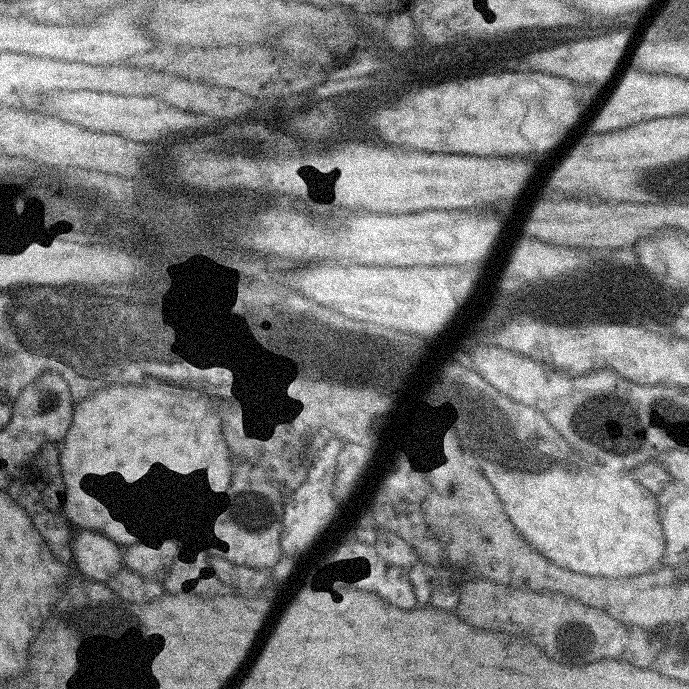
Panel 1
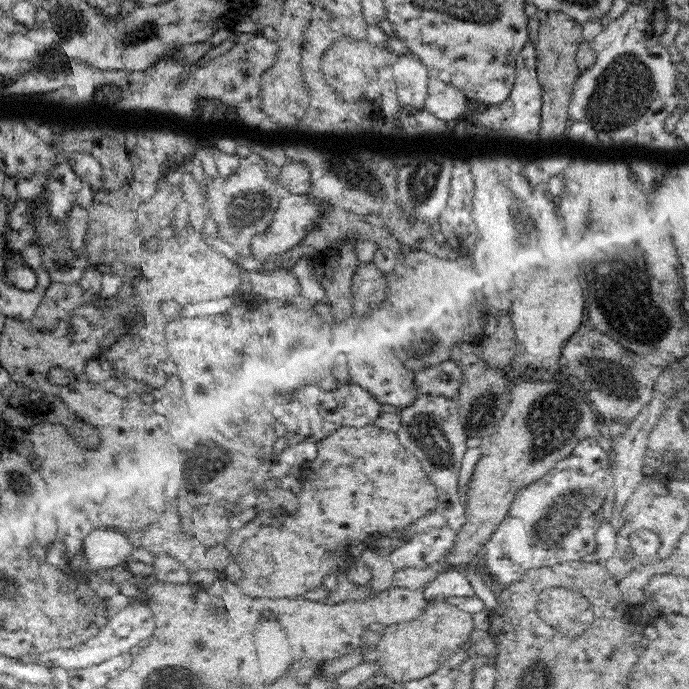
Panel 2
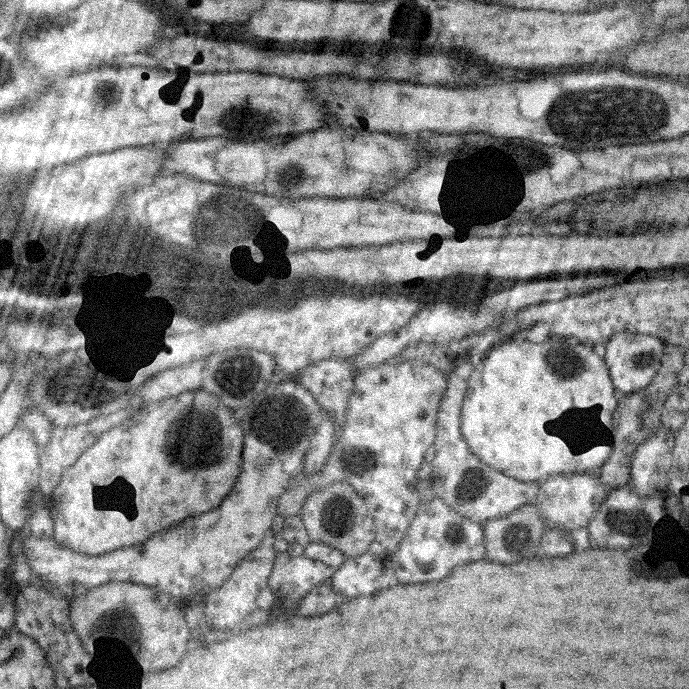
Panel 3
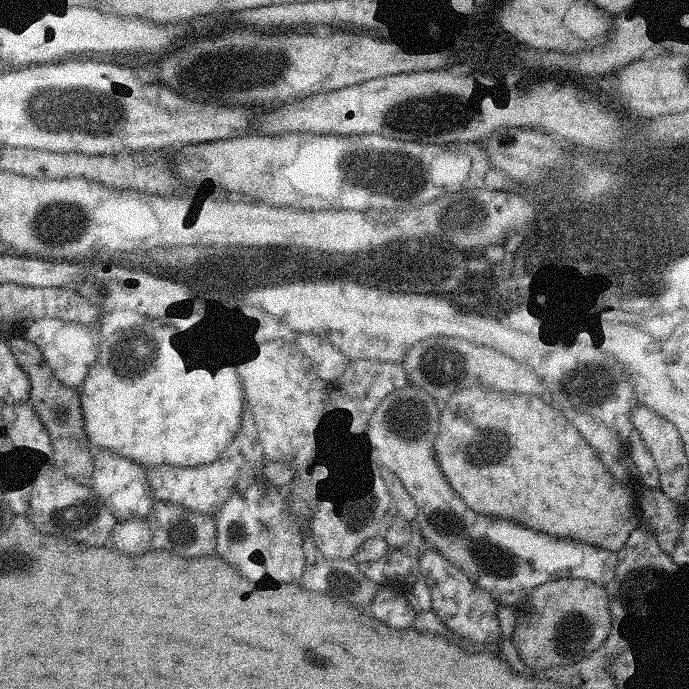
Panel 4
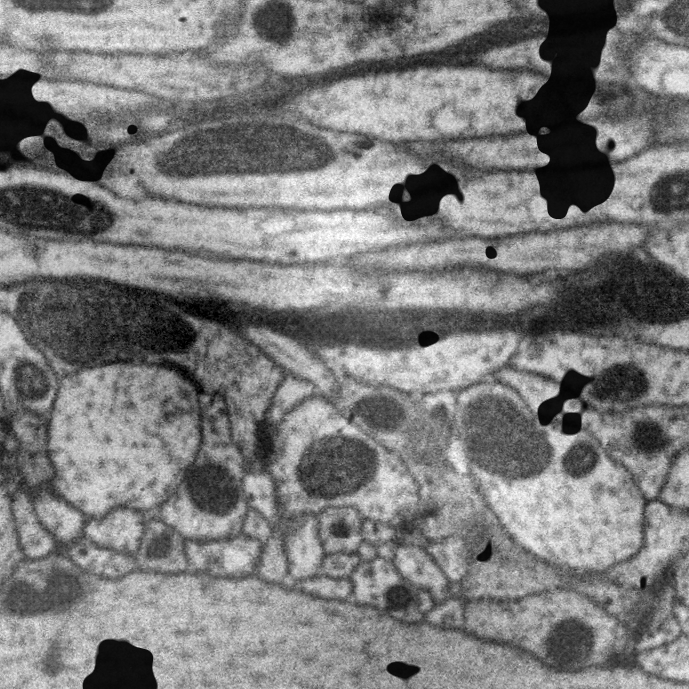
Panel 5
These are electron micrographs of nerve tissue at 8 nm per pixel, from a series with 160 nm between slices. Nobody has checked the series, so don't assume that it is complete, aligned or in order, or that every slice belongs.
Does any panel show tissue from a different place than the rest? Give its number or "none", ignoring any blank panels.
2

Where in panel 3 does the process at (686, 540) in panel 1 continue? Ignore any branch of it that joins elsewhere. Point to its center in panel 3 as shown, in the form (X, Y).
(187, 562)

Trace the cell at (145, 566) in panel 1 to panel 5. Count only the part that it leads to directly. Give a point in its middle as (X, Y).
(121, 530)

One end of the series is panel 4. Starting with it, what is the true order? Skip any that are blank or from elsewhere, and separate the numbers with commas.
4, 3, 5, 1

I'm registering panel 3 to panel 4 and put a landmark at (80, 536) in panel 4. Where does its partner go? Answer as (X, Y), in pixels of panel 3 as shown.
(608, 536)

